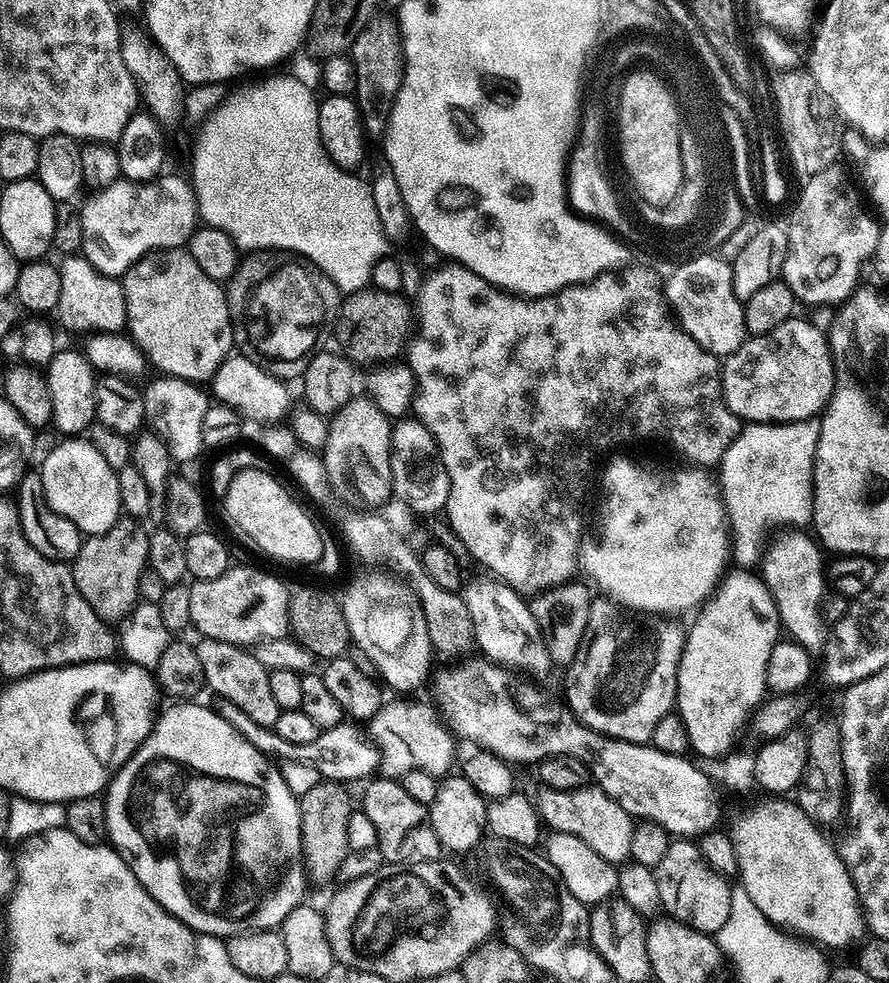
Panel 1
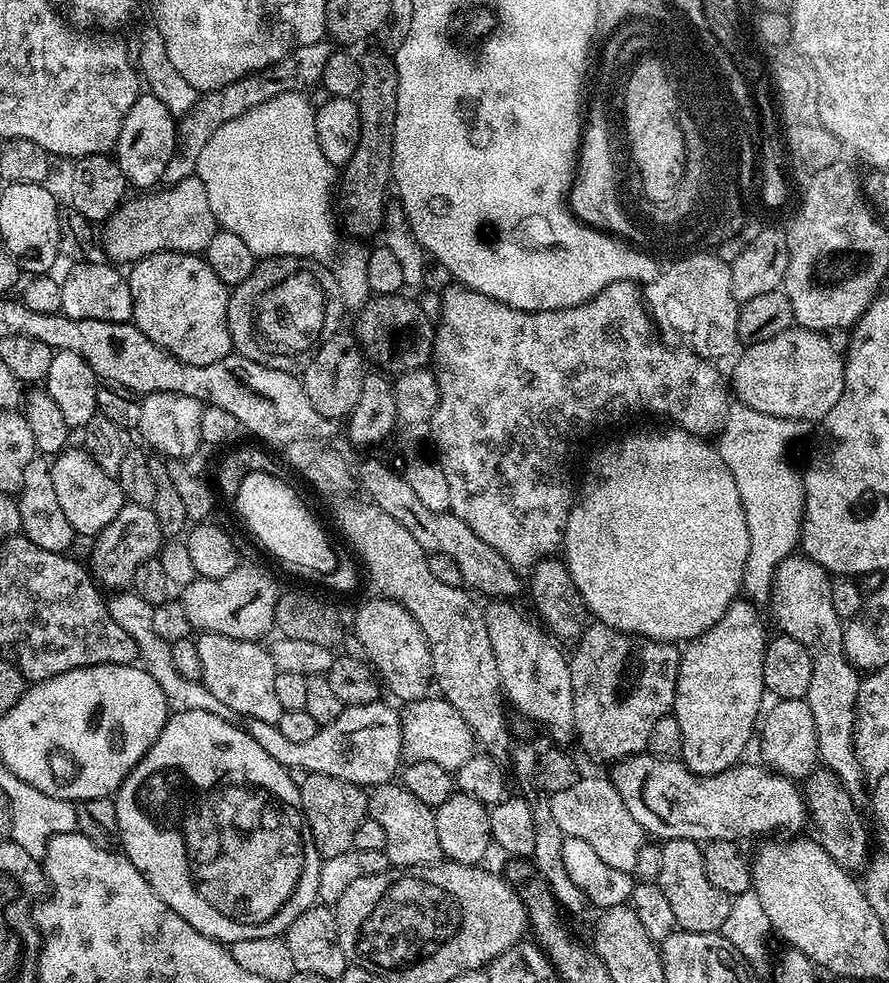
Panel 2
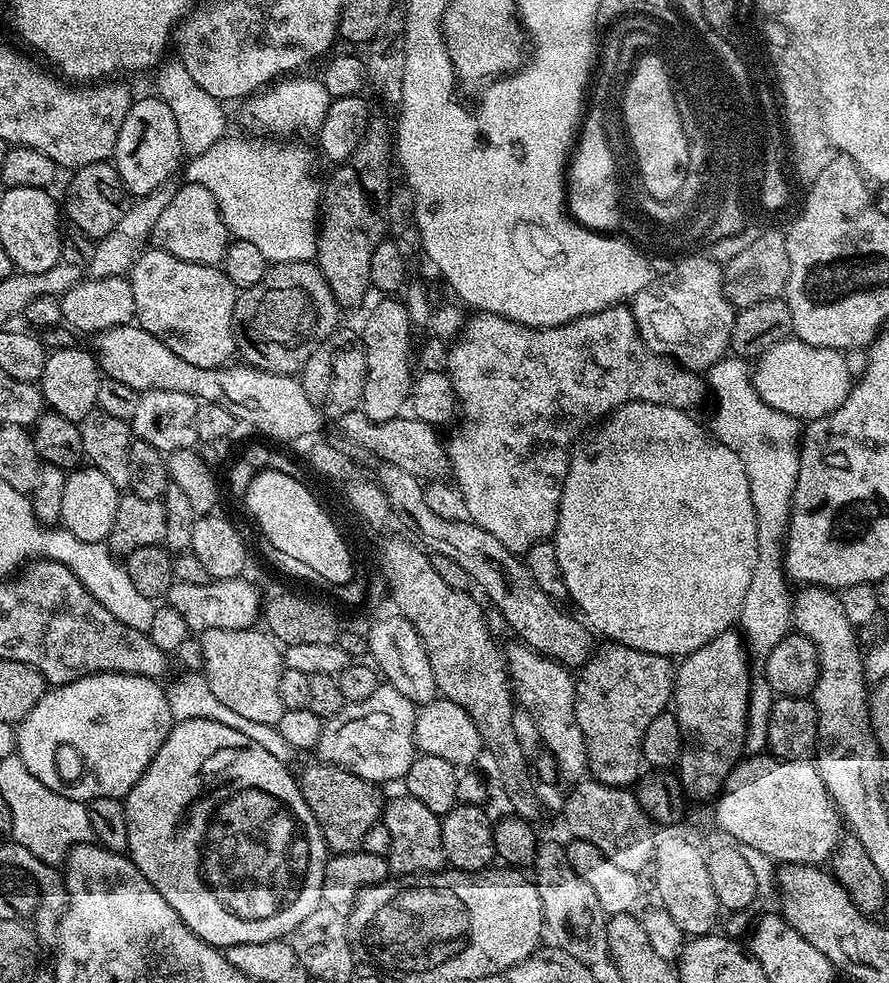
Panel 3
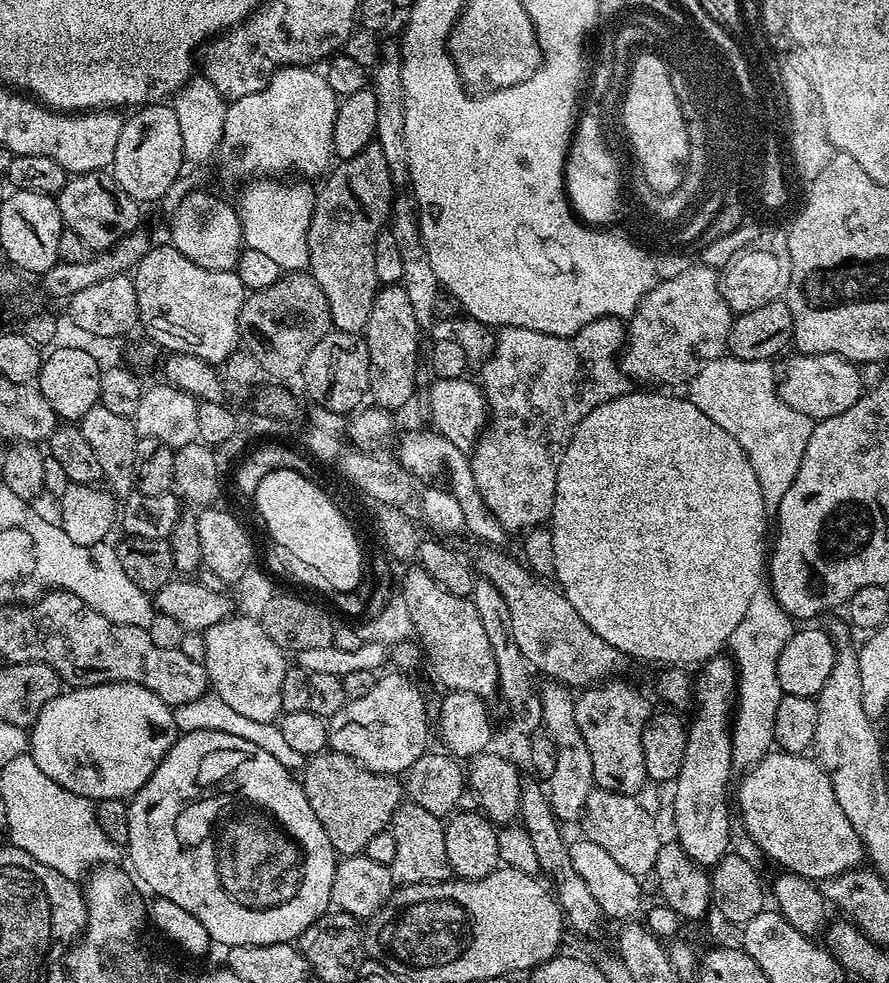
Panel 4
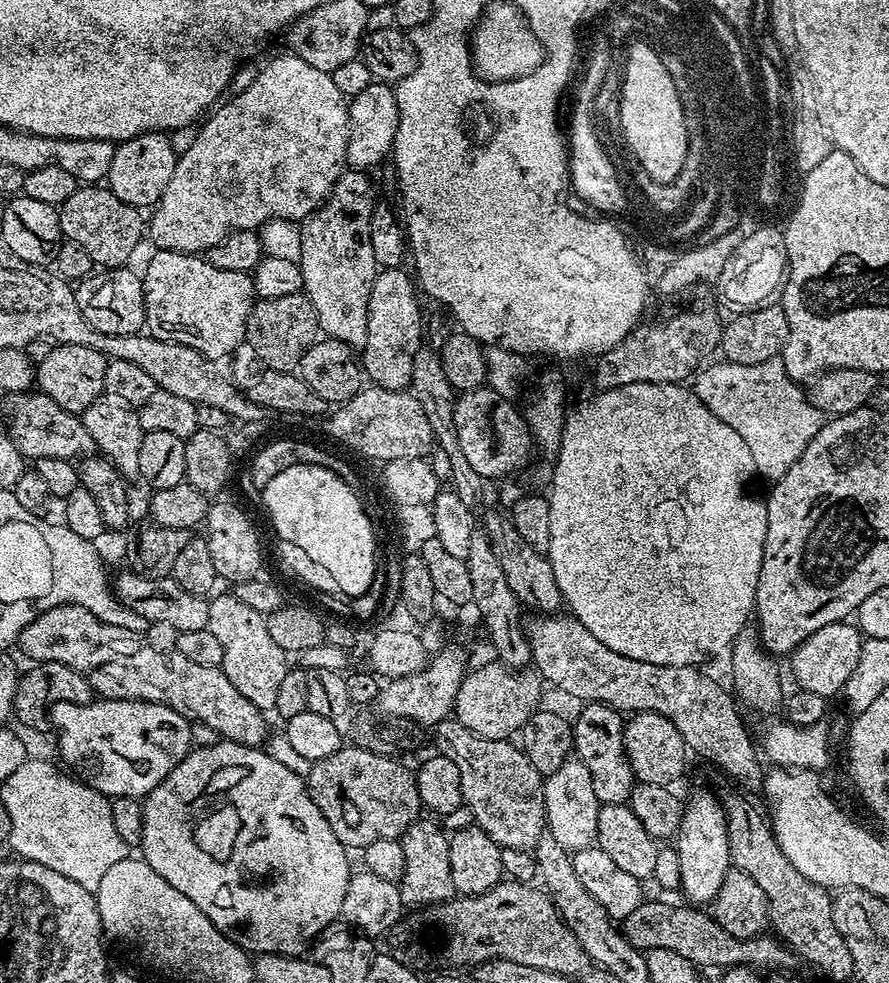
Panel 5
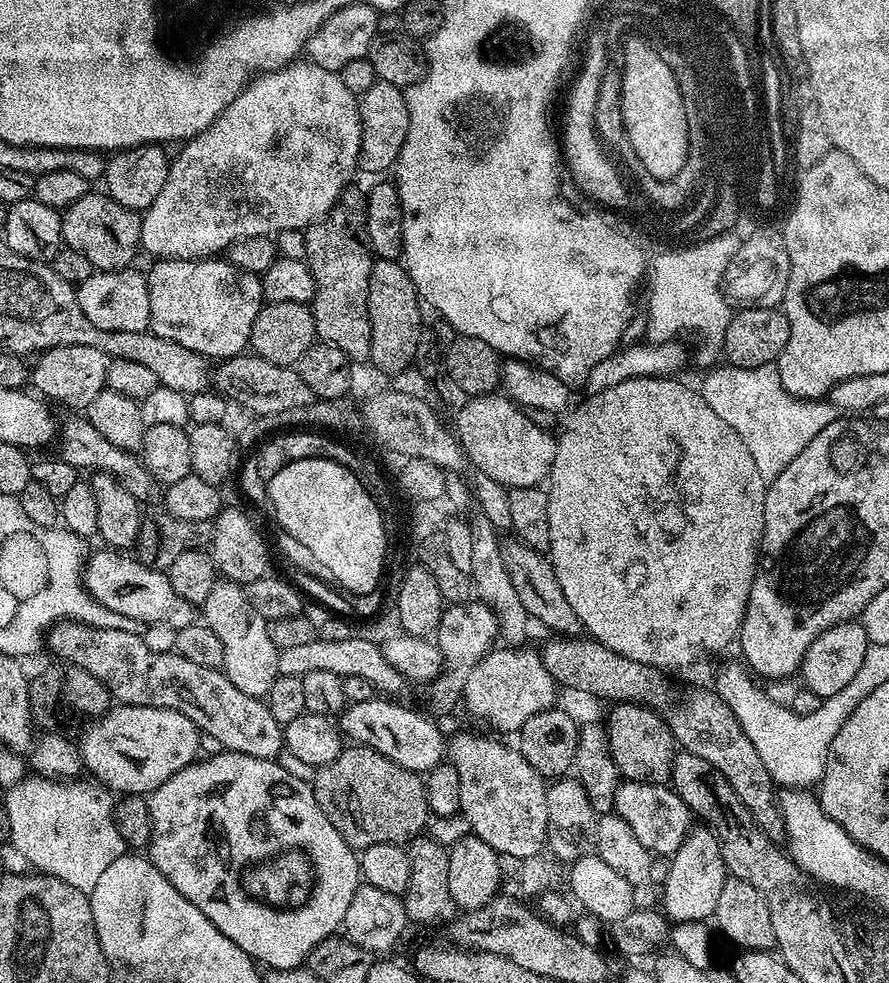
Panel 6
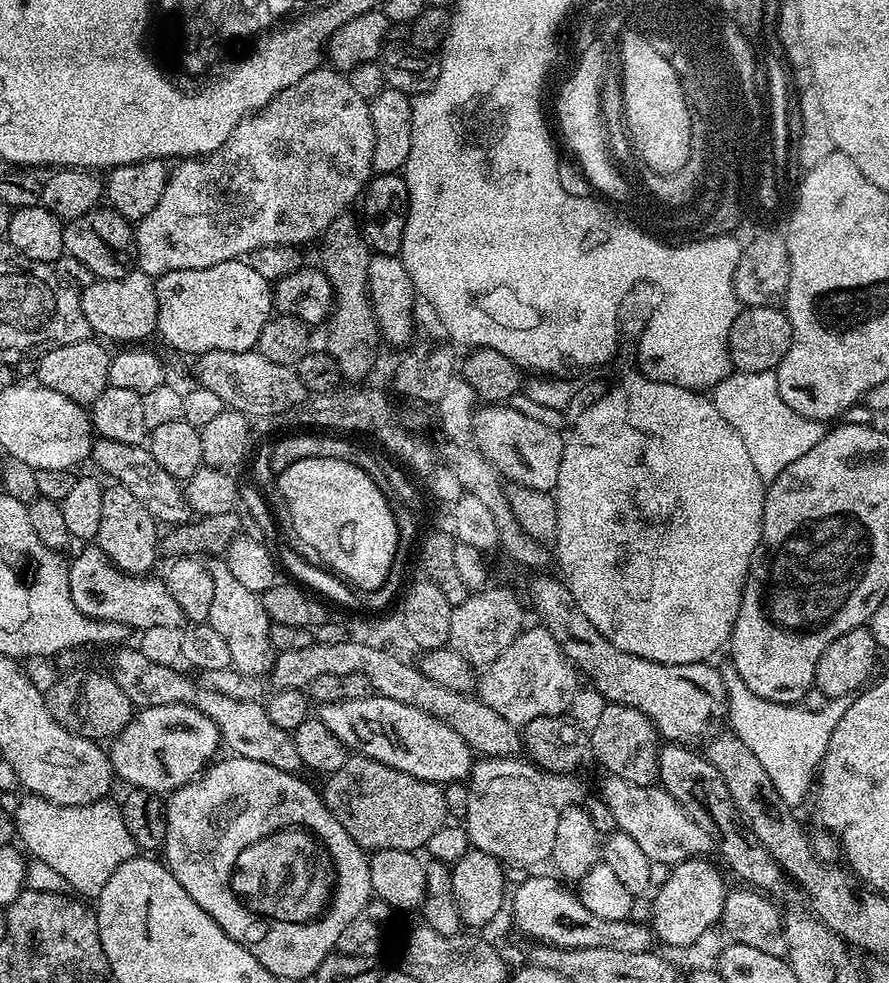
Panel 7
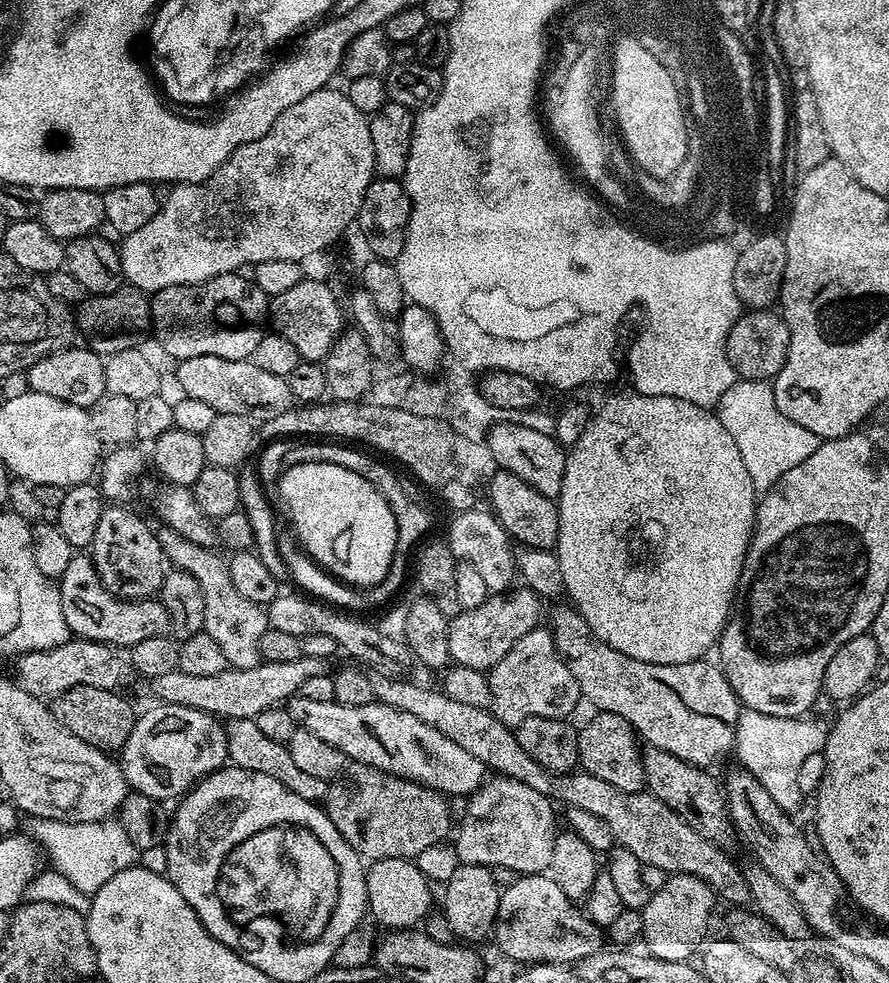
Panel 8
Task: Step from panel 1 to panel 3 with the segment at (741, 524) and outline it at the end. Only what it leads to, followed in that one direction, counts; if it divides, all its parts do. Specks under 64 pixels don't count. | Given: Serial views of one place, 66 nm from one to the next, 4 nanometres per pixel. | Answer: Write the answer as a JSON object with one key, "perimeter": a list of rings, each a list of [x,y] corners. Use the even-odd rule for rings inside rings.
{"perimeter":[[[729,354],[706,369],[706,388],[710,400],[716,403],[711,431],[742,462],[750,484],[750,498],[754,502],[754,518],[758,524],[758,560],[754,562],[754,572],[750,574],[750,586],[746,588],[738,624],[749,653],[763,658],[789,635],[793,627],[792,600],[785,593],[790,586],[786,581],[783,562],[792,495],[800,465],[802,424],[790,414],[782,414],[782,410],[766,406],[749,379],[749,372],[747,359]]]}

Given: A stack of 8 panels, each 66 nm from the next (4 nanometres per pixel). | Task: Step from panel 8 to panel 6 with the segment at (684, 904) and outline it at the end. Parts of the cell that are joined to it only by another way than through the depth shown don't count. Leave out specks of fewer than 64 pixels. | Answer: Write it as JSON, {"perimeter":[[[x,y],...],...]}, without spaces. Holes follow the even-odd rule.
{"perimeter":[[[696,826],[670,858],[670,867],[662,881],[662,911],[676,924],[704,922],[713,915],[722,891],[726,869],[718,838],[707,826]]]}

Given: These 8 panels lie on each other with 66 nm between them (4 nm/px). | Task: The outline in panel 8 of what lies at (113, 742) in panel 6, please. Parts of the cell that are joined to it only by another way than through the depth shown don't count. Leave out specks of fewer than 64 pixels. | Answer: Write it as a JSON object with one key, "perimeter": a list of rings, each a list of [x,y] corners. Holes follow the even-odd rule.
{"perimeter":[[[163,702],[155,706],[137,715],[130,738],[119,749],[118,763],[135,791],[161,802],[175,801],[199,780],[229,763],[228,733],[225,725],[220,725],[223,723],[209,712]]]}

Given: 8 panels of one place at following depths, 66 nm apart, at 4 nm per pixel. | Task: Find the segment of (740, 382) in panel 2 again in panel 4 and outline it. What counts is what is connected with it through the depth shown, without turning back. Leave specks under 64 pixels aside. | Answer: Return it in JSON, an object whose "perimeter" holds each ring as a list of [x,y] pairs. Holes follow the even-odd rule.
{"perimeter":[[[795,354],[784,364],[784,373],[778,379],[778,391],[782,402],[798,414],[806,414],[814,422],[834,418],[842,410],[850,410],[865,391],[860,381],[861,369],[852,361],[838,354]]]}

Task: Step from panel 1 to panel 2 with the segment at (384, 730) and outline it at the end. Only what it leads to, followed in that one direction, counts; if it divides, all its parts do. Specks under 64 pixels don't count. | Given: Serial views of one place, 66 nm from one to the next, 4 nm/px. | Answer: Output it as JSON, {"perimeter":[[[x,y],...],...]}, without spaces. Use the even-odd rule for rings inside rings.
{"perimeter":[[[423,698],[415,703],[405,703],[400,712],[400,733],[402,734],[402,756],[408,762],[438,762],[448,772],[455,773],[466,758],[474,751],[474,737],[470,726],[443,698]]]}

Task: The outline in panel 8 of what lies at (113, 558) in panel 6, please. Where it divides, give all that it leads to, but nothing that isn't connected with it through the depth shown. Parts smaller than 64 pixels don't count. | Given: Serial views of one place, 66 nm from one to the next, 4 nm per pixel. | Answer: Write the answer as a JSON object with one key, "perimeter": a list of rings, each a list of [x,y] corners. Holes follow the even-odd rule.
{"perimeter":[[[73,555],[70,566],[58,581],[60,601],[66,614],[68,629],[85,640],[100,640],[104,644],[131,646],[142,638],[163,636],[169,631],[170,617],[167,606],[160,598],[125,598],[104,584],[91,555]]]}

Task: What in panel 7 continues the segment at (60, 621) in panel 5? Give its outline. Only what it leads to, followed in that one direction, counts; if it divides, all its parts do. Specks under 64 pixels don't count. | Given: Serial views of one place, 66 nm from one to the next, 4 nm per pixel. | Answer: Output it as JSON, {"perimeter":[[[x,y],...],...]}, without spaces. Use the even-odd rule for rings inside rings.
{"perimeter":[[[120,646],[113,652],[116,653],[112,656],[110,669],[112,681],[120,687],[122,694],[126,694],[126,698],[130,698],[130,702],[137,709],[167,704],[190,704],[216,723],[223,747],[228,747],[229,753],[242,758],[254,758],[254,762],[266,762],[266,766],[274,766],[283,772],[296,774],[301,771],[302,765],[292,741],[292,733],[270,722],[270,714],[263,703],[256,704],[255,699],[235,700],[207,686],[199,688],[190,677],[179,672],[179,667],[150,662],[150,658],[145,658],[140,653],[139,647]]]}

